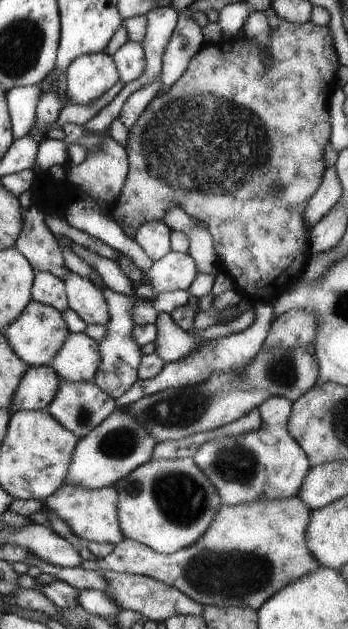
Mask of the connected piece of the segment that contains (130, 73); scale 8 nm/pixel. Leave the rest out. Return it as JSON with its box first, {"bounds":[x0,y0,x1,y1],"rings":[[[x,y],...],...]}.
{"bounds":[112,39,146,85],"rings":[[[130,39],[112,56],[120,81],[127,85],[141,76],[146,68],[146,55],[141,42]]]}

